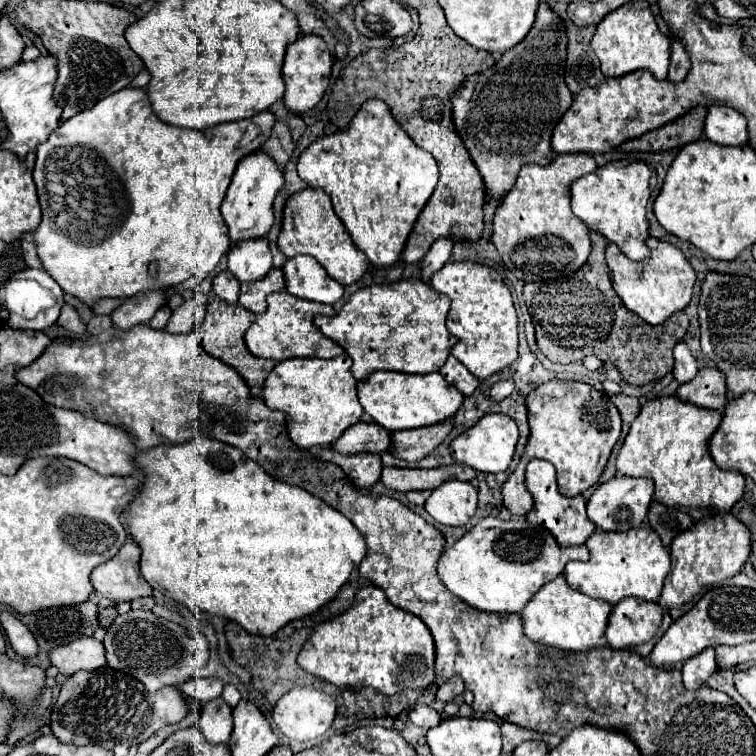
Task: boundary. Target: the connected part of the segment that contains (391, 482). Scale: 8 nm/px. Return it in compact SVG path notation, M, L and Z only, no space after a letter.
M449 464L449 466L439 466L431 470L421 470L421 468L393 468L385 466L381 474L381 482L391 488L391 490L435 490L443 482L457 478L463 482L469 482L475 478L475 470L463 464Z

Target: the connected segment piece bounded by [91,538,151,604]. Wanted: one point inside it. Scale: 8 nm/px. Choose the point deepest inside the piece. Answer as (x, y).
(119, 579)

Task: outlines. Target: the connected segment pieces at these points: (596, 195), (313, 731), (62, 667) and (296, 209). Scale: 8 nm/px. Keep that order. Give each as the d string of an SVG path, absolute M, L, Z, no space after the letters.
M607 162L605 166L599 166L595 172L581 176L569 184L573 214L581 218L589 230L599 232L605 236L605 240L617 244L627 258L641 260L649 256L649 248L645 246L649 234L649 222L645 216L645 206L651 194L649 178L651 170L645 162Z
M293 688L275 704L273 720L287 738L307 742L307 740L317 740L319 736L323 736L331 728L335 714L337 714L337 704L329 694L319 692L315 688Z
M89 636L53 648L53 652L49 652L49 660L65 676L71 676L79 670L91 672L107 664L103 642Z
M307 186L289 196L285 210L283 210L279 250L287 258L297 256L297 254L309 254L317 258L319 264L327 270L327 274L343 286L357 282L369 268L369 260L363 256L361 250L355 248L351 234L347 232L343 222L333 212L331 198L321 188L313 188L313 186Z

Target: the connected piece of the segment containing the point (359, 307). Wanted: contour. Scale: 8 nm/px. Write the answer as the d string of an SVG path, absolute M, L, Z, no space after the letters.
M405 278L393 284L381 284L381 286L367 286L357 290L341 308L339 314L327 318L317 316L315 326L331 340L335 340L353 360L351 372L357 380L367 378L375 370L399 370L405 374L429 374L437 372L447 356L451 354L451 348L457 344L457 338L449 334L445 326L445 318L449 312L451 300L445 294L433 292L429 284L425 284L421 278Z

